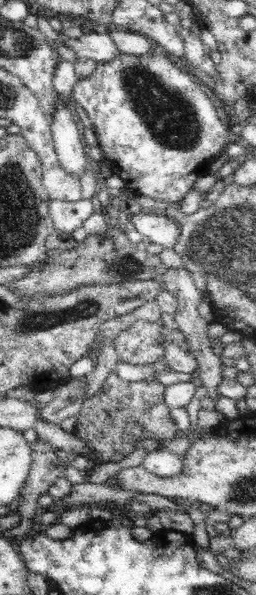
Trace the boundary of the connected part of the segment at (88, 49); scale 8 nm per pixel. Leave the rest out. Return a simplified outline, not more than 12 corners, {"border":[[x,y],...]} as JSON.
{"border":[[100,28],[78,39],[64,35],[62,43],[77,61],[112,62],[121,55]]}

